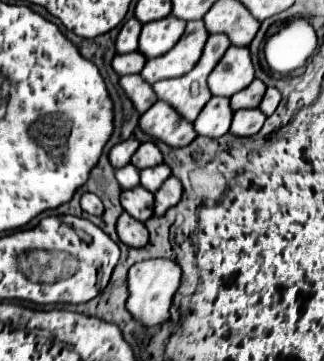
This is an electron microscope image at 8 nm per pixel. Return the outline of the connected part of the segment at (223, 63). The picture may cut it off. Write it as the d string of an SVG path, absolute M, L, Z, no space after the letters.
M230 45L230 49L220 59L218 67L208 77L212 95L232 97L234 93L246 89L254 79L254 65L248 47Z

